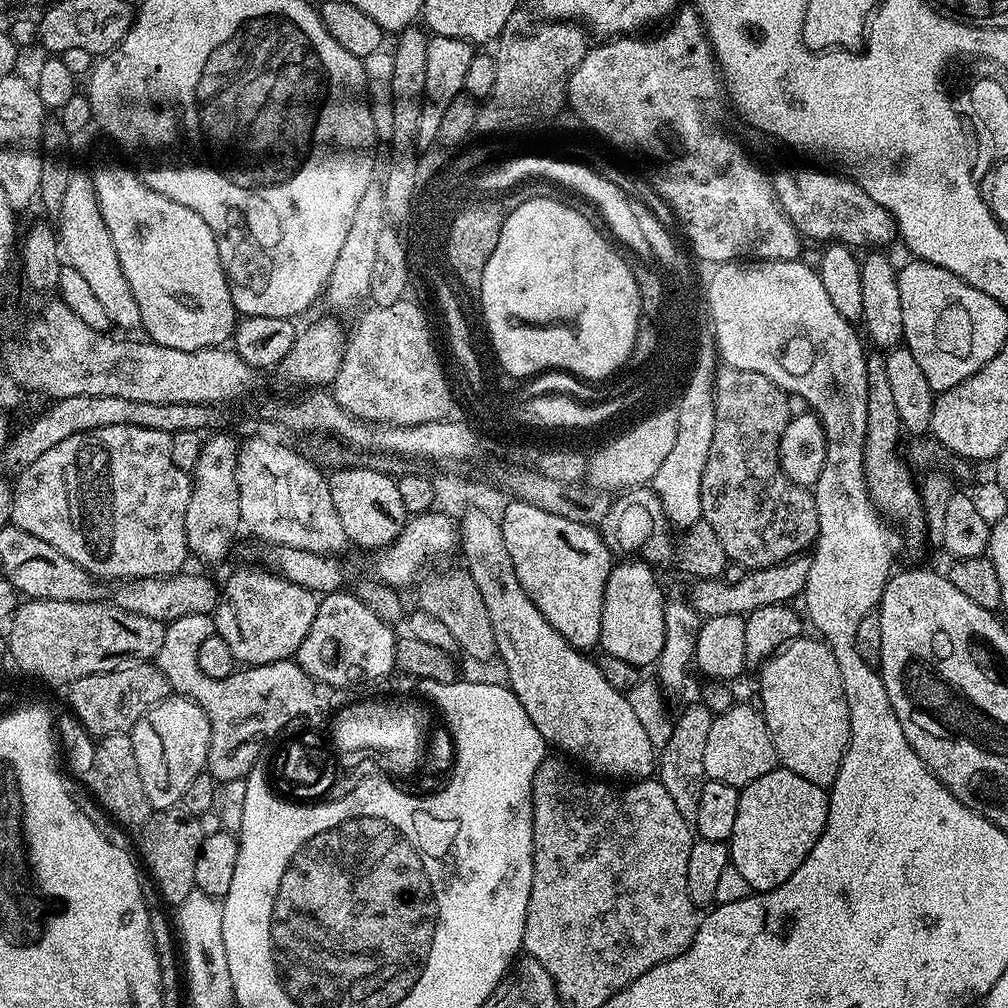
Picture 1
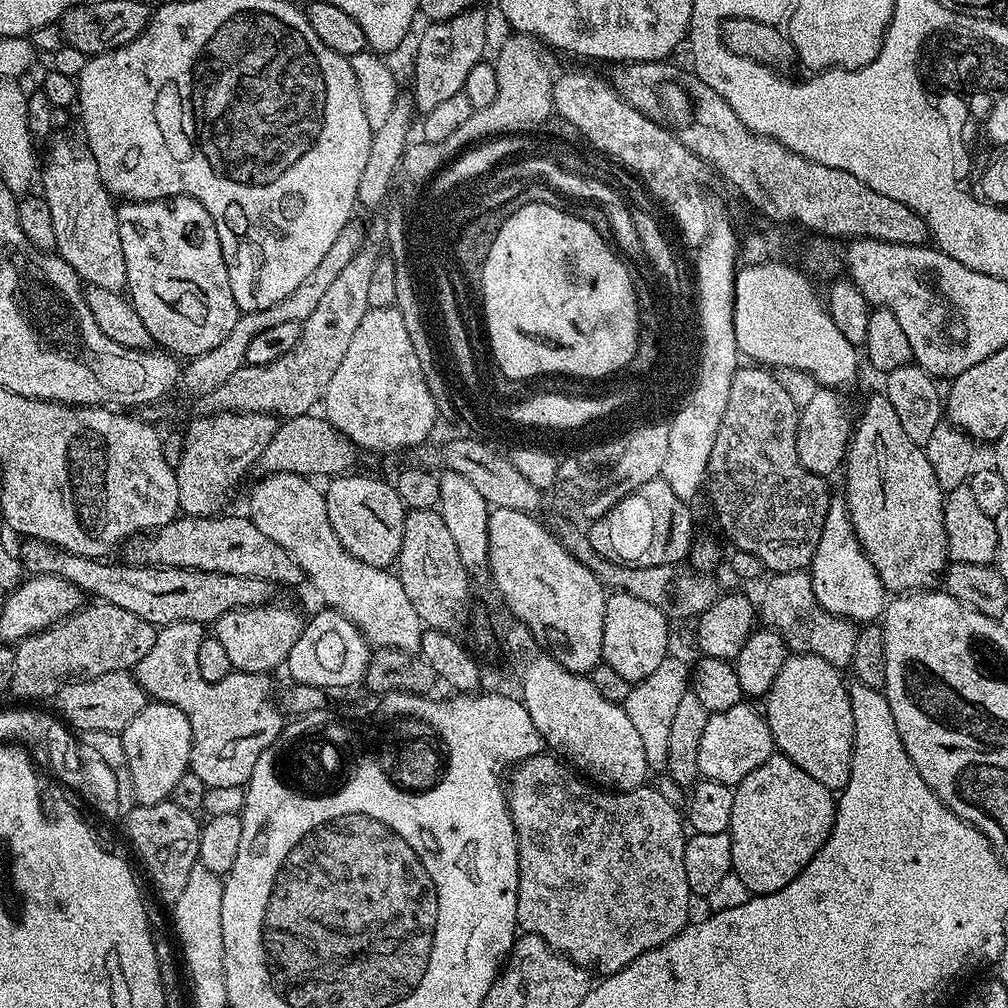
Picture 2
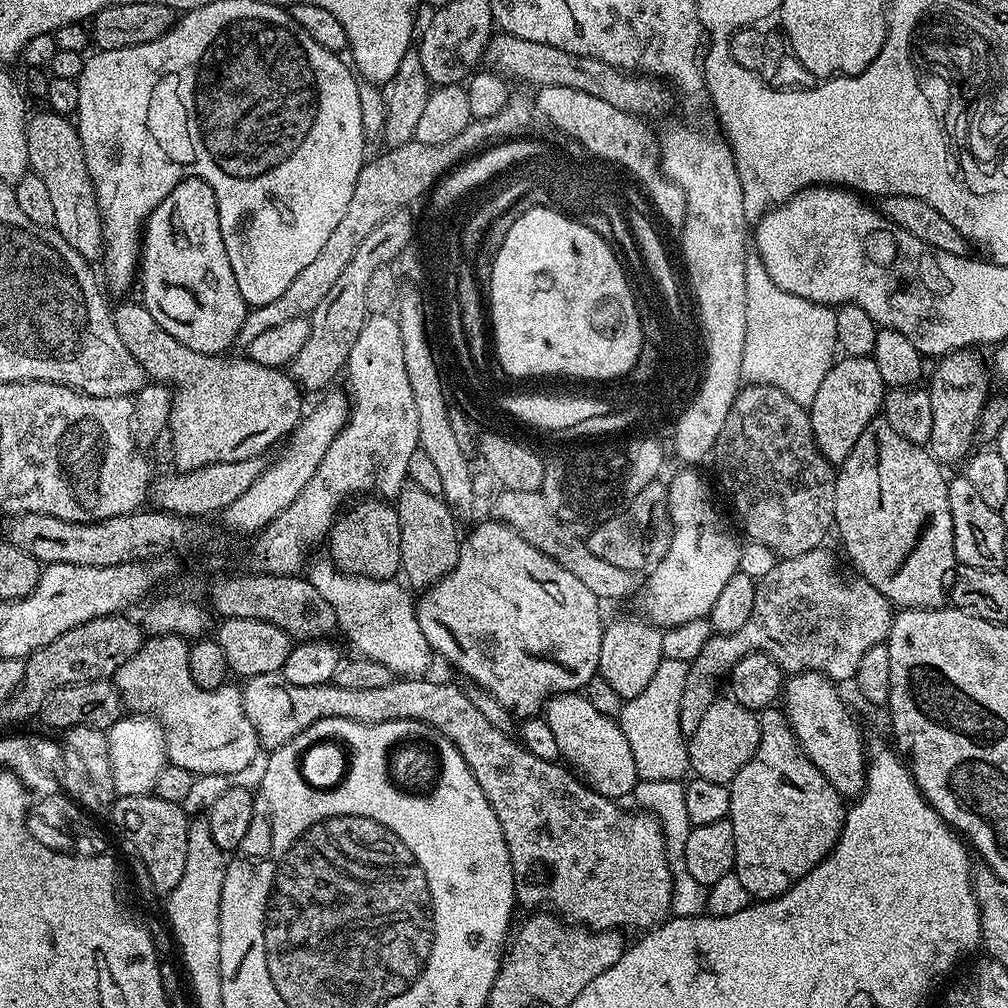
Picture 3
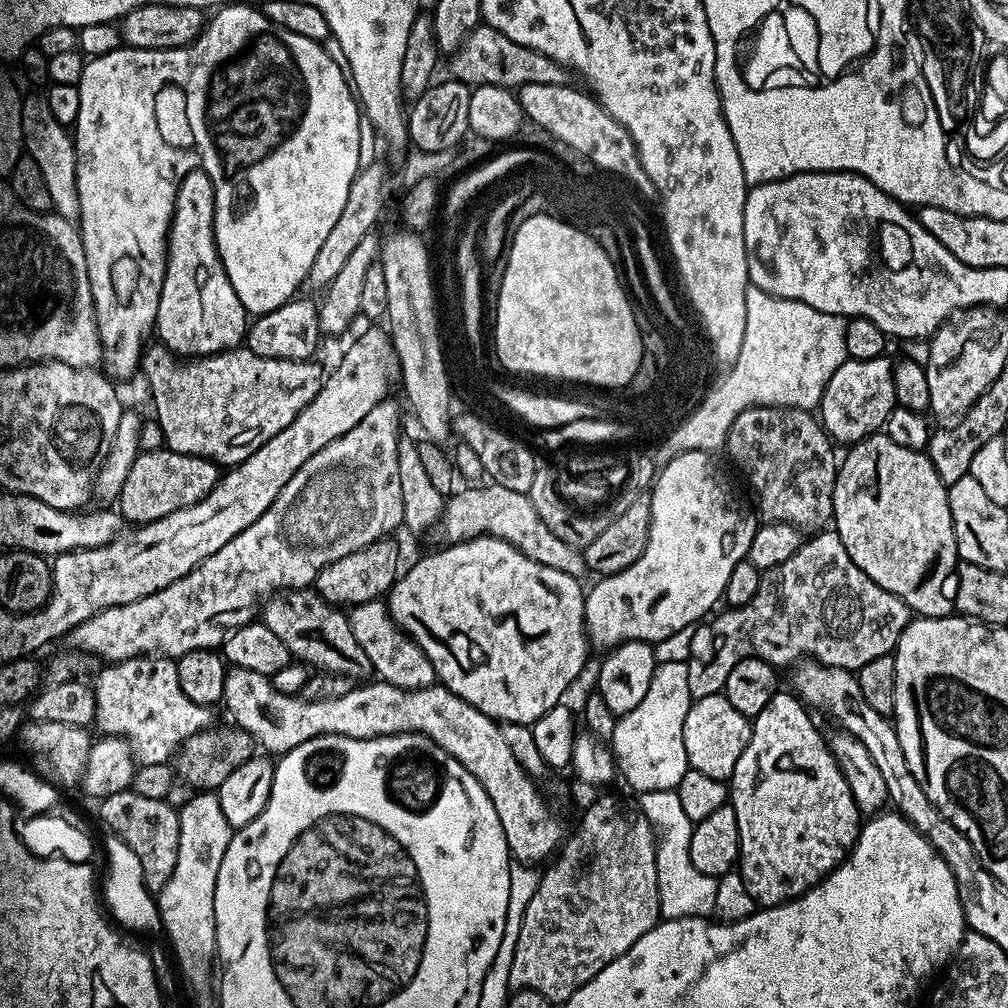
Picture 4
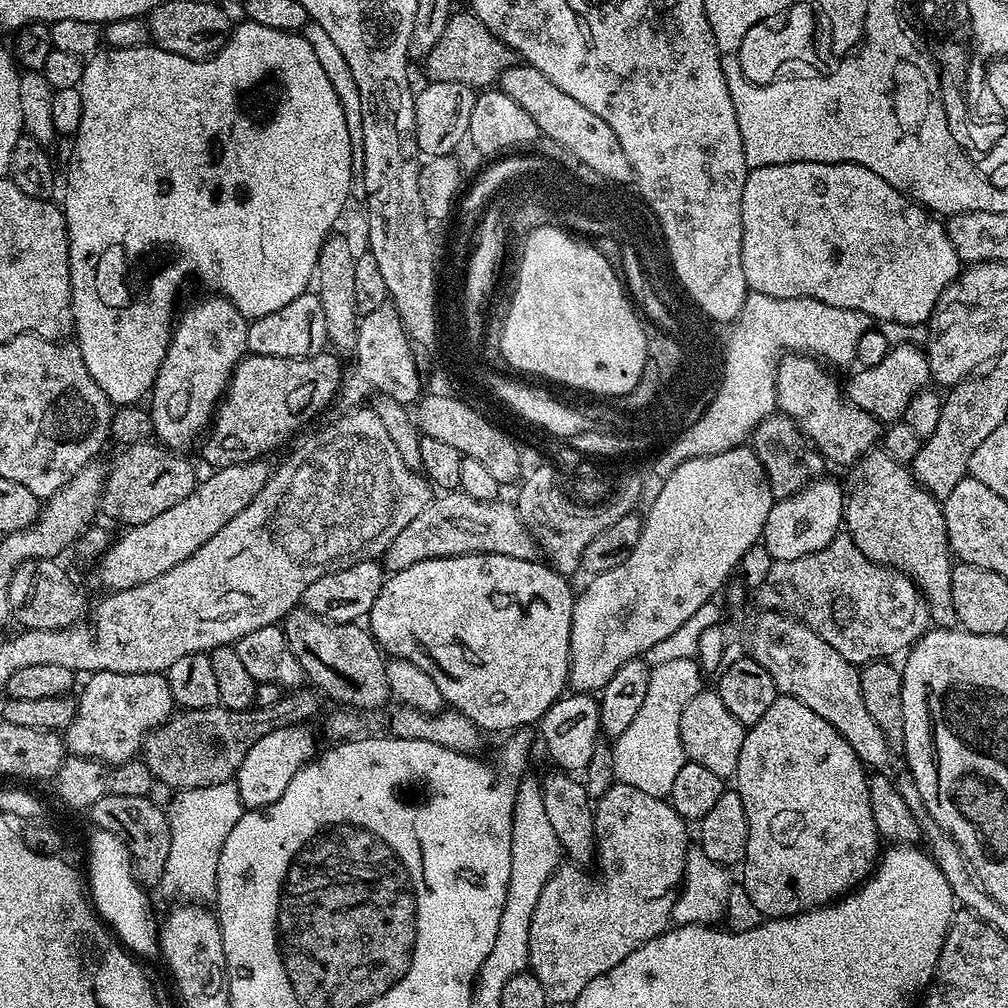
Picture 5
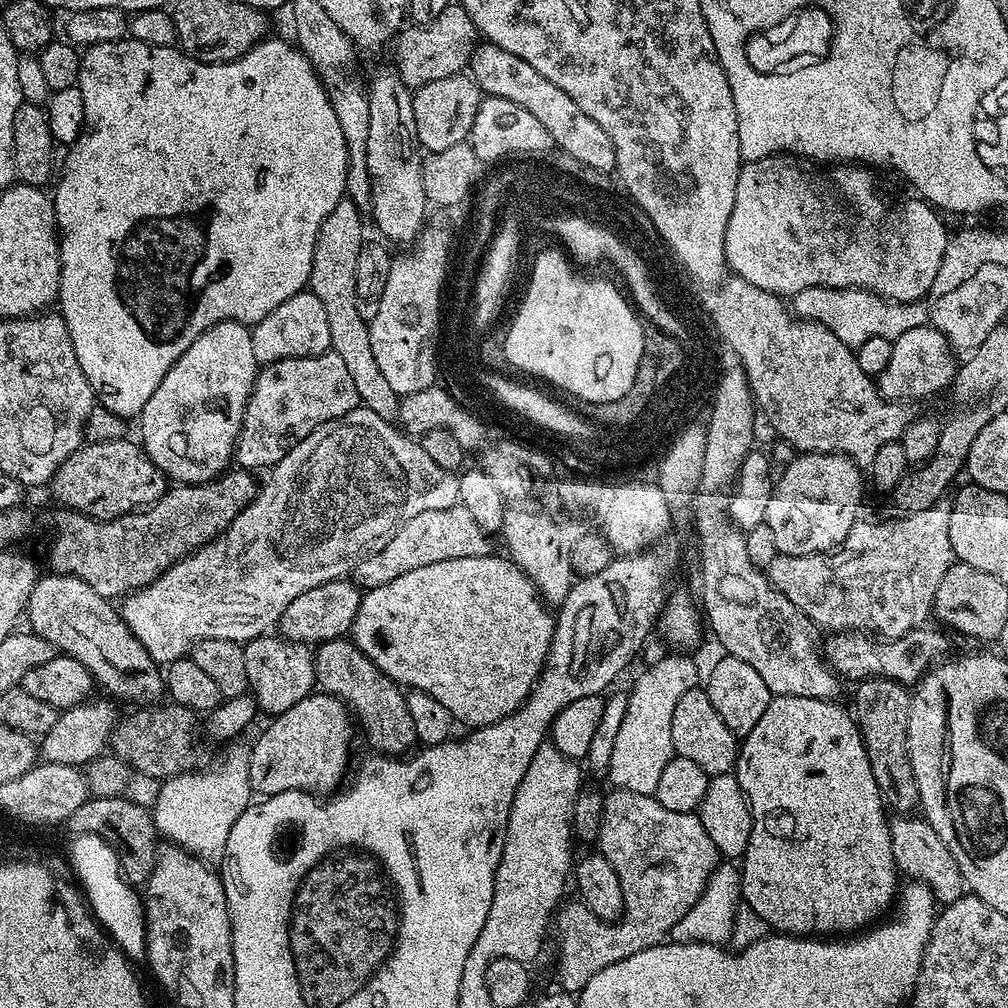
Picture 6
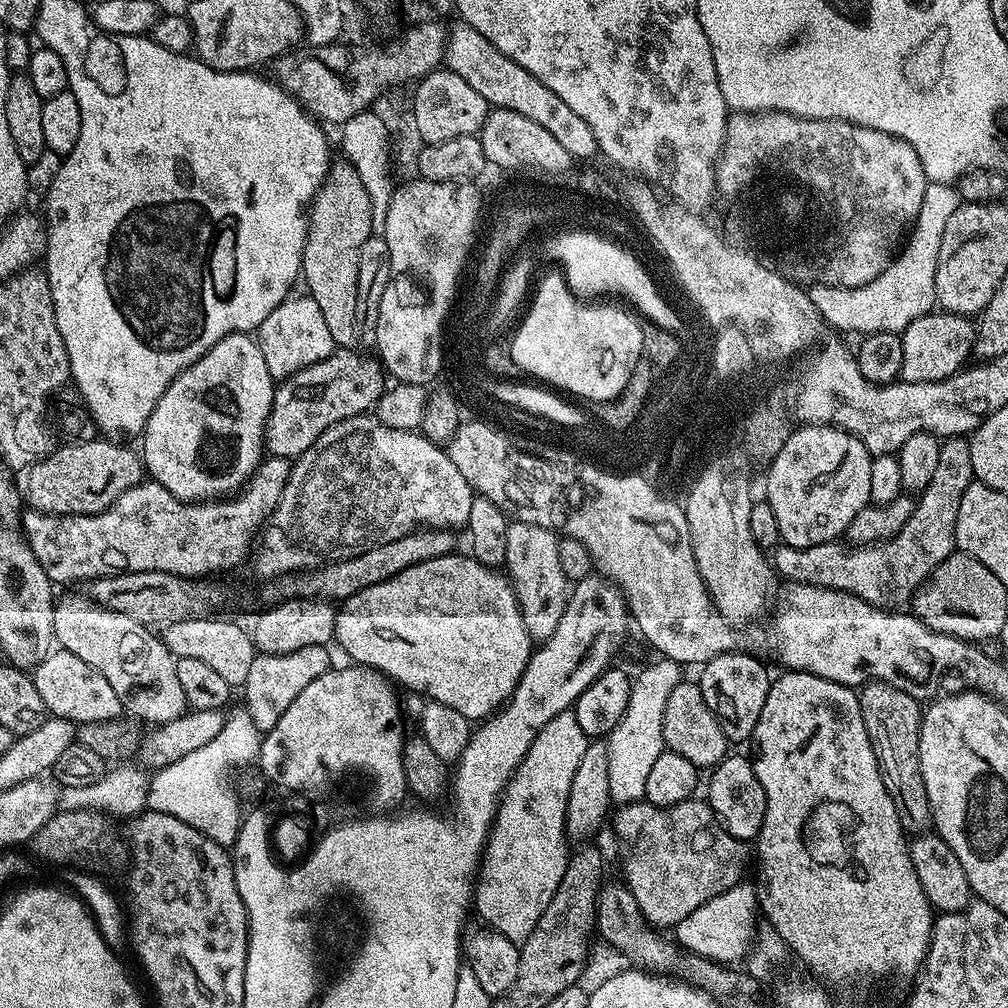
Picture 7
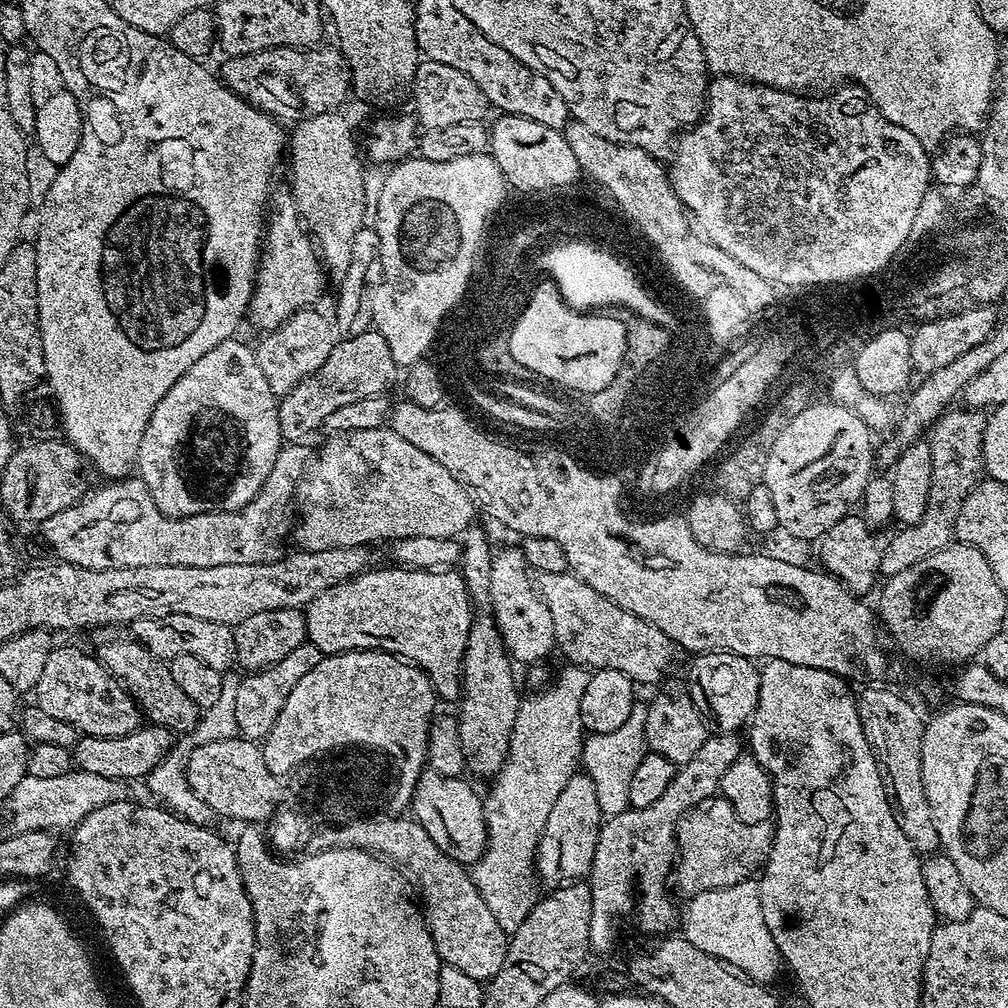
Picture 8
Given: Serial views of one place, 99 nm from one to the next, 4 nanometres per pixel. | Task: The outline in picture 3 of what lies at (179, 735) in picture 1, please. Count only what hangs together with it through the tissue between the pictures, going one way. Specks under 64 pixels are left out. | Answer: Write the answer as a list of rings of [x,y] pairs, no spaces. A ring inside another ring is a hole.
[[[124,714],[107,730],[111,776],[117,796],[147,796],[155,789],[158,774],[168,764],[164,726],[150,716]]]

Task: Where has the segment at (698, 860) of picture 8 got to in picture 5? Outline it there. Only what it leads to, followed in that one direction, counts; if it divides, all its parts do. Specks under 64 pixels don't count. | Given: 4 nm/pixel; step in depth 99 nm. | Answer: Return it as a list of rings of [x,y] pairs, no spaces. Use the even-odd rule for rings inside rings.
[[[614,782],[610,786],[610,790],[606,790],[606,794],[602,794],[600,799],[595,801],[593,826],[596,832],[594,864],[595,867],[600,867],[600,873],[597,876],[591,876],[588,870],[585,870],[583,867],[571,862],[561,863],[542,888],[542,892],[538,897],[538,904],[534,907],[534,914],[530,920],[528,968],[532,976],[538,978],[538,982],[542,982],[542,990],[546,994],[548,1001],[553,1005],[571,1005],[572,1001],[578,998],[578,994],[582,994],[585,986],[590,982],[594,982],[594,978],[598,978],[602,974],[609,972],[614,966],[618,966],[618,962],[622,962],[622,958],[634,954],[634,950],[638,950],[638,946],[650,942],[656,936],[661,936],[669,927],[672,911],[674,910],[674,902],[676,901],[676,893],[680,891],[680,886],[684,883],[684,860],[687,858],[690,845],[690,839],[688,839],[689,825],[672,809],[672,805],[667,799],[650,797],[649,794],[636,790],[634,786]]]

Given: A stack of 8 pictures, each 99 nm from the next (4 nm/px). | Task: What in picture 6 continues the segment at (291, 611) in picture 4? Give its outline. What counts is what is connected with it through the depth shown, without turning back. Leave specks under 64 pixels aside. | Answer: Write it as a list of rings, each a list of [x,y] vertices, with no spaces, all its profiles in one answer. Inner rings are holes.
[[[351,639],[328,640],[315,649],[314,655],[319,687],[325,693],[340,697],[348,705],[359,727],[361,724],[368,734],[369,742],[380,751],[377,753],[388,758],[400,758],[417,747],[414,718],[410,718],[408,698],[401,685],[382,674],[382,670],[378,670],[378,666],[374,666],[374,662],[370,662],[370,658],[366,658]]]

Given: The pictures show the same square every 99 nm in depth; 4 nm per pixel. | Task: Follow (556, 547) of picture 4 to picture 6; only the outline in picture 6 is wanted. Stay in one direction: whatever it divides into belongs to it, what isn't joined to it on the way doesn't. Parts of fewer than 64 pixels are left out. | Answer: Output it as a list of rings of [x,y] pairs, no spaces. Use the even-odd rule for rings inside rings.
[[[461,503],[446,510],[425,510],[423,514],[418,514],[415,518],[410,518],[410,522],[403,524],[394,538],[390,538],[390,542],[382,546],[382,550],[351,565],[350,576],[361,590],[386,586],[386,582],[394,582],[394,578],[402,578],[402,574],[410,574],[410,570],[434,566],[434,562],[493,555],[492,540],[493,537],[474,522],[470,510]]]

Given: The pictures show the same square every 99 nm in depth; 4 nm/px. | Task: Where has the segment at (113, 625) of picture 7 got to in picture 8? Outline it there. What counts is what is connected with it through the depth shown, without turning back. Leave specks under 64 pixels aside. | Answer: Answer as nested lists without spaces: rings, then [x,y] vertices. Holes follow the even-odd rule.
[[[139,643],[132,644],[104,644],[98,651],[98,659],[136,699],[140,711],[153,725],[169,728],[173,733],[191,733],[192,729],[200,723],[202,709],[189,698],[178,682],[168,672],[168,664],[158,657],[152,656]]]

